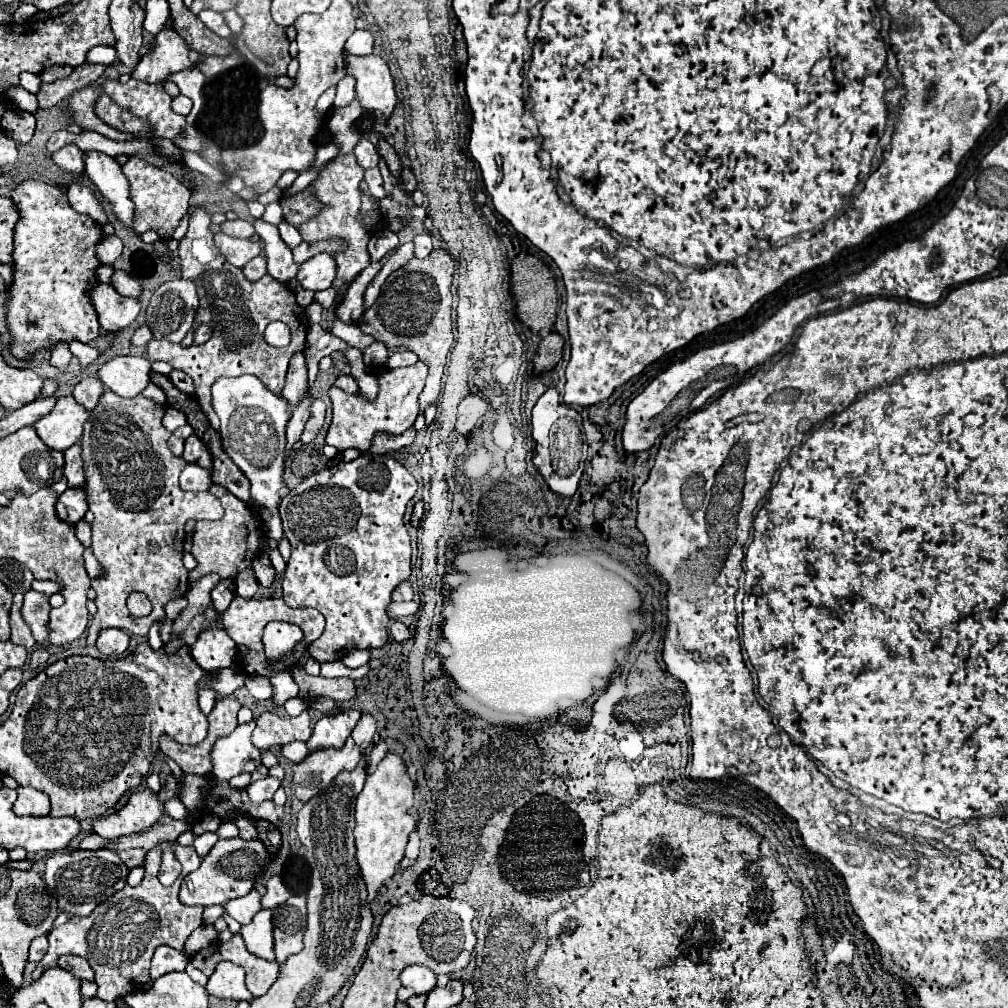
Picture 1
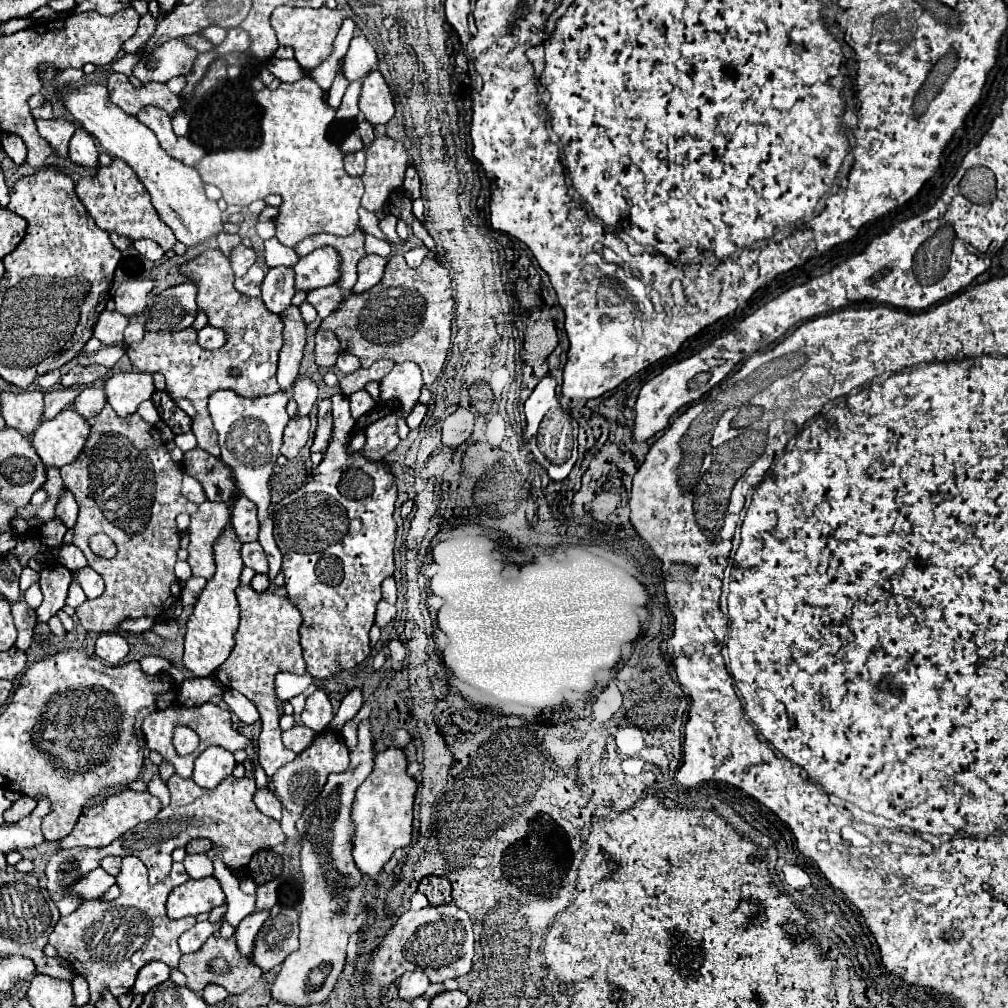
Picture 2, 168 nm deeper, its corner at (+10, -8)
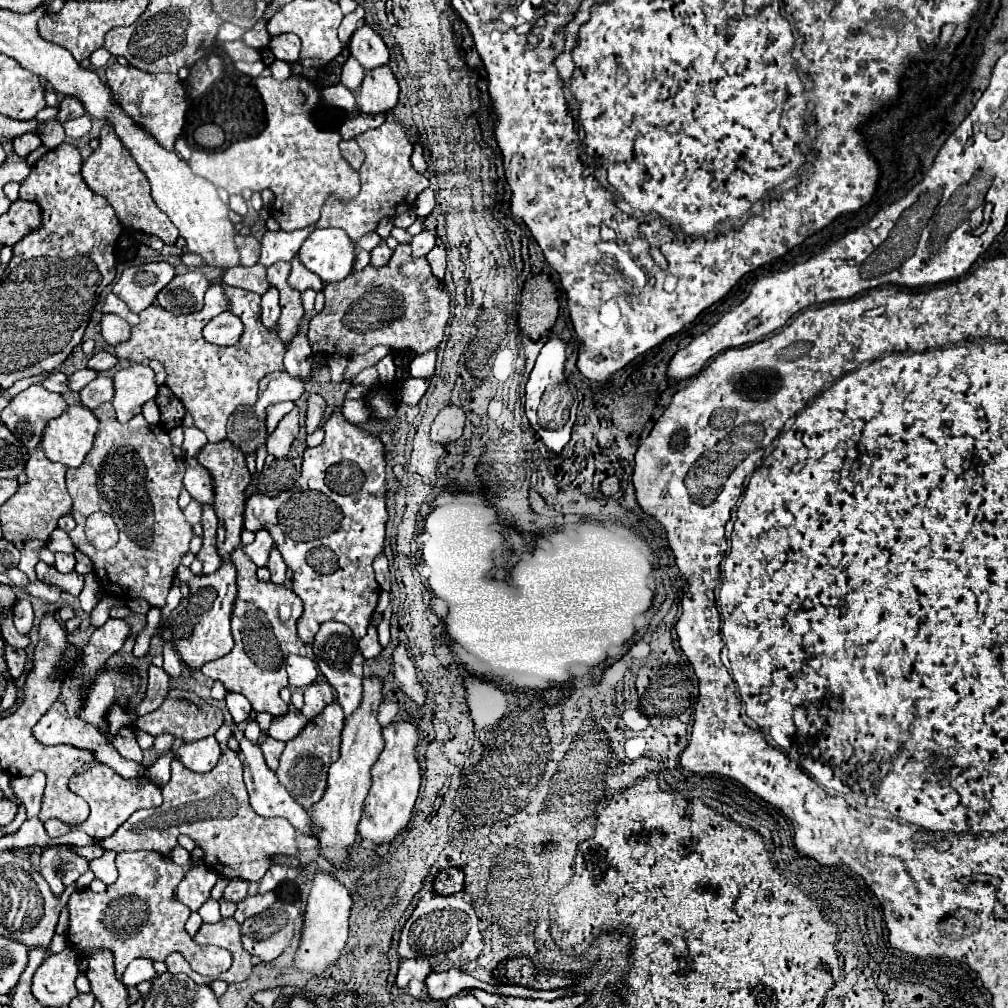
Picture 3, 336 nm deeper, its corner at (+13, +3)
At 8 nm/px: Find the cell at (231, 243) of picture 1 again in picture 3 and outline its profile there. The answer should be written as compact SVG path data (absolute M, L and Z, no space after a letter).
M238 234L236 236L236 246L240 250L240 260L242 260L242 266L254 266L260 258L260 242L248 234L248 236L242 236Z

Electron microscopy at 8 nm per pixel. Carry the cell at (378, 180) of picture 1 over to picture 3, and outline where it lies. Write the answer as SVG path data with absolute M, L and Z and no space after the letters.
M384 122L380 128L358 134L354 140L366 154L366 160L358 170L360 192L352 200L340 200L336 196L326 198L322 216L316 224L316 228L338 226L338 228L346 230L354 242L358 242L364 234L374 232L382 218L412 210L418 194L430 186L430 180L426 174L420 174L412 168L410 156L412 156L414 144L408 136L408 130L402 124Z

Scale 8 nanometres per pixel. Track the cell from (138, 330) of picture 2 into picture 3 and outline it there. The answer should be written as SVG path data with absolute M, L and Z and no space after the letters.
M112 292L106 296L106 300L104 300L104 306L102 306L102 314L118 314L120 318L124 318L130 326L134 326L140 318L138 318L138 314L134 314L134 312L130 312L130 308L118 298L118 296L114 296Z

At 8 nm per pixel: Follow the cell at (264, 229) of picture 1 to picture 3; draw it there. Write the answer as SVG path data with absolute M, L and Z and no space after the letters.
M270 288L264 296L262 296L262 324L268 328L268 330L274 330L276 332L276 324L278 324L278 318L280 318L280 306L278 306L278 300L276 300L276 288Z

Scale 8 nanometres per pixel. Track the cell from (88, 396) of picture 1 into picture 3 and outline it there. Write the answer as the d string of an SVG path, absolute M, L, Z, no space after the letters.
M98 376L86 388L80 390L80 400L90 410L98 408L104 402L110 402L112 396L114 396L114 382L112 378L104 378L104 376Z

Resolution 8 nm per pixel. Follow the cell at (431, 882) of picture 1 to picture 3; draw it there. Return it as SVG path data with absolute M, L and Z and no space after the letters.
M448 868L442 870L434 880L434 892L448 896L454 892L460 892L464 888L464 872L462 868Z

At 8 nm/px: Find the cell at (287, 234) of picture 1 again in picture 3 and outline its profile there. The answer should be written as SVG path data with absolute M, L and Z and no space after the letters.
M315 224L304 228L304 230L294 230L294 232L266 232L262 238L262 256L260 256L260 264L264 264L266 268L272 266L274 262L280 260L292 260L296 256L296 252L300 250L302 242L308 238L308 234L314 230Z

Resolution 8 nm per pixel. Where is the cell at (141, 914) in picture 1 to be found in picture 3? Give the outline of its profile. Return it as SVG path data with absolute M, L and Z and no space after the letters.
M140 850L140 852L120 852L118 858L116 858L116 866L118 866L120 876L114 884L108 884L106 892L94 894L90 888L84 888L84 890L74 892L68 900L68 910L70 910L68 938L78 952L82 952L86 956L92 948L112 950L118 978L122 976L122 972L126 970L126 966L134 958L166 960L166 956L172 954L172 952L180 952L186 960L190 960L192 969L202 976L214 976L216 978L230 968L230 964L232 964L230 952L224 952L224 948L212 948L212 945L202 946L202 950L200 950L200 946L192 940L192 936L188 936L188 932L184 930L184 924L190 916L190 910L182 902L178 902L176 896L174 896L176 886L184 878L184 868L182 866L174 864L172 860L164 858L158 852L144 852L144 850Z

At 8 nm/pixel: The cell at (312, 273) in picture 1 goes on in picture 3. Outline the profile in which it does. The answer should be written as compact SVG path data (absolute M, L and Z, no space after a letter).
M316 228L304 240L298 256L310 272L314 272L322 278L324 284L332 284L332 282L342 282L344 278L348 278L354 272L356 248L354 248L354 242L348 238L348 234L342 228Z

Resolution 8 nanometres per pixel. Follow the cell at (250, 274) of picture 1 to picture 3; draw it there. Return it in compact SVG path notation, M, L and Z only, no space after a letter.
M256 264L252 268L244 268L244 266L236 266L230 268L224 274L224 284L234 286L234 288L242 288L248 292L256 292L256 294L266 294L270 284L266 280L266 268L262 264Z

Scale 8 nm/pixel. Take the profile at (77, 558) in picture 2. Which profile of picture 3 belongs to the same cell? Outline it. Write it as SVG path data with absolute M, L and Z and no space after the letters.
M74 552L74 556L76 556L76 572L78 574L82 574L82 576L86 576L86 574L92 574L94 572L94 568L92 568L92 560L88 558L88 556L84 556L82 552Z

